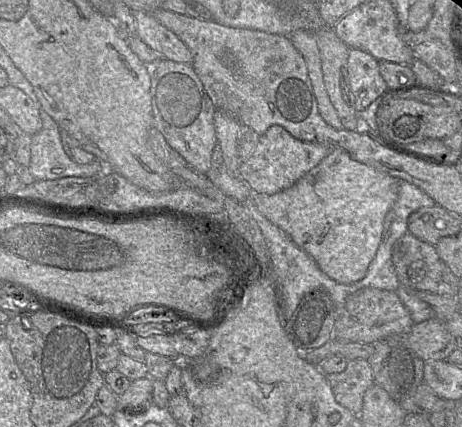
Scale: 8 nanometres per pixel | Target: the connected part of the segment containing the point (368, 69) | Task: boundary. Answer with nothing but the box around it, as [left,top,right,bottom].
[346,48,388,111]

